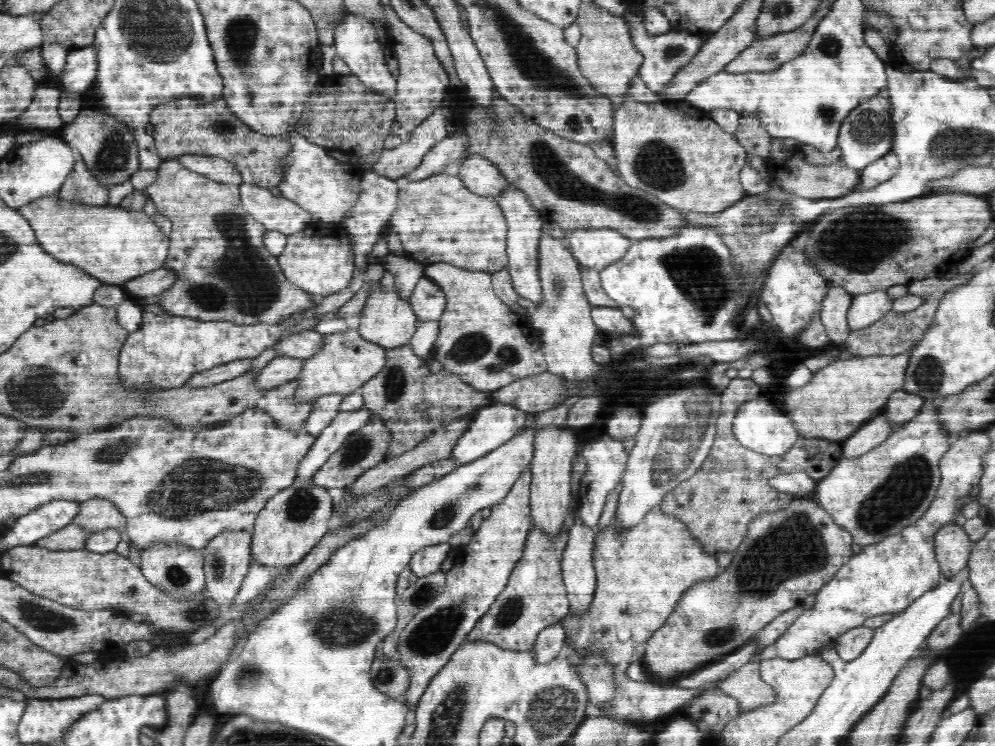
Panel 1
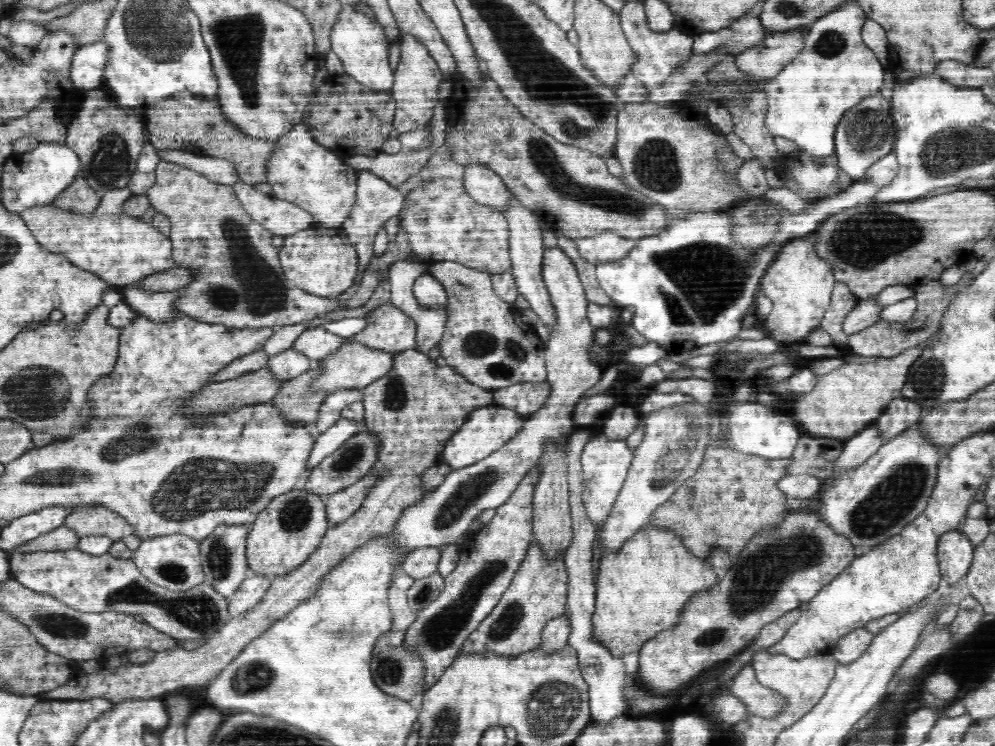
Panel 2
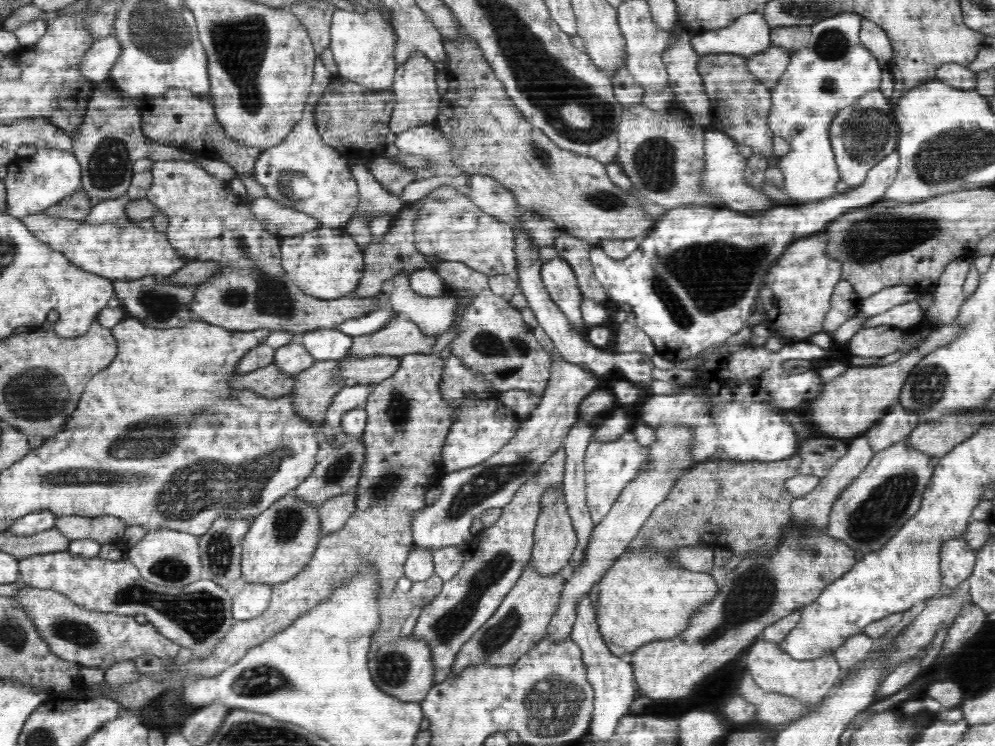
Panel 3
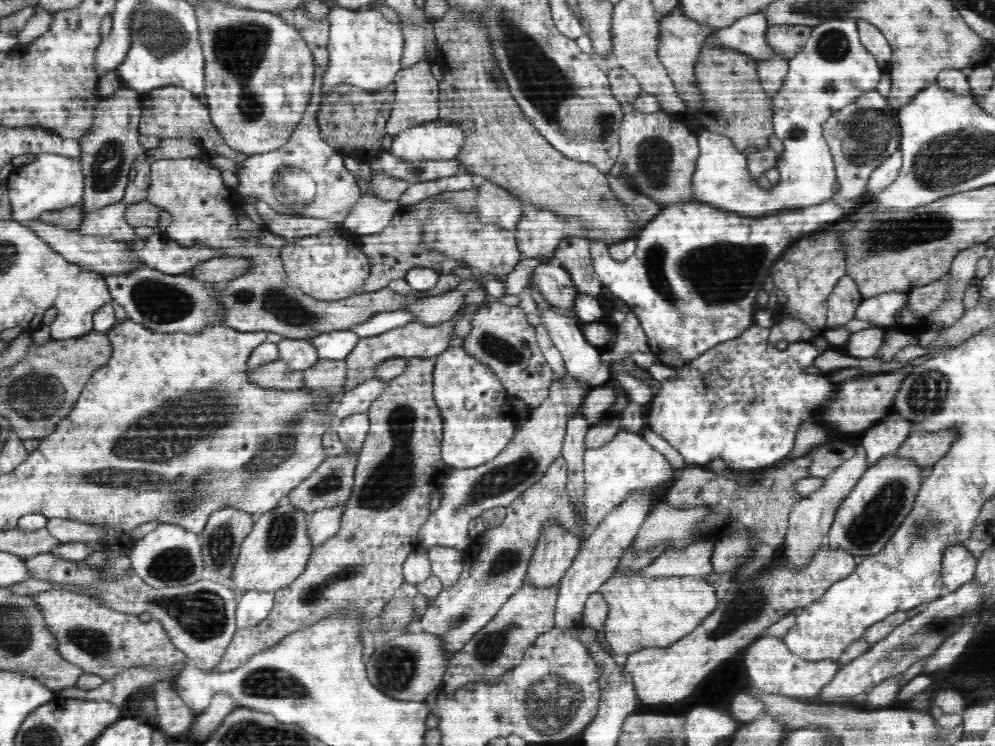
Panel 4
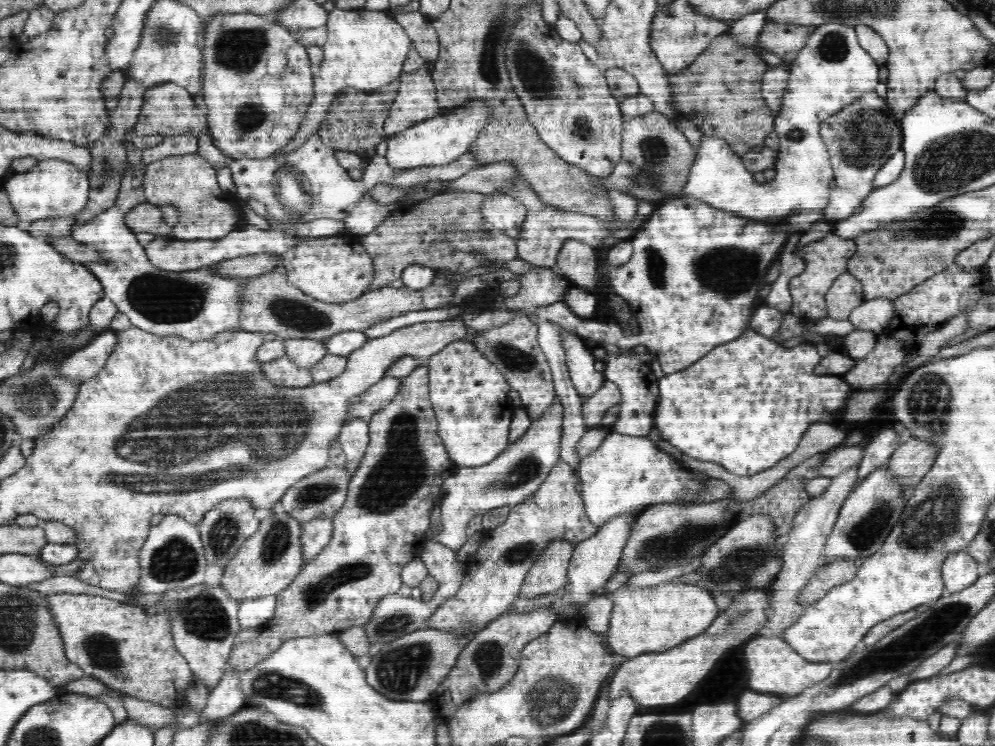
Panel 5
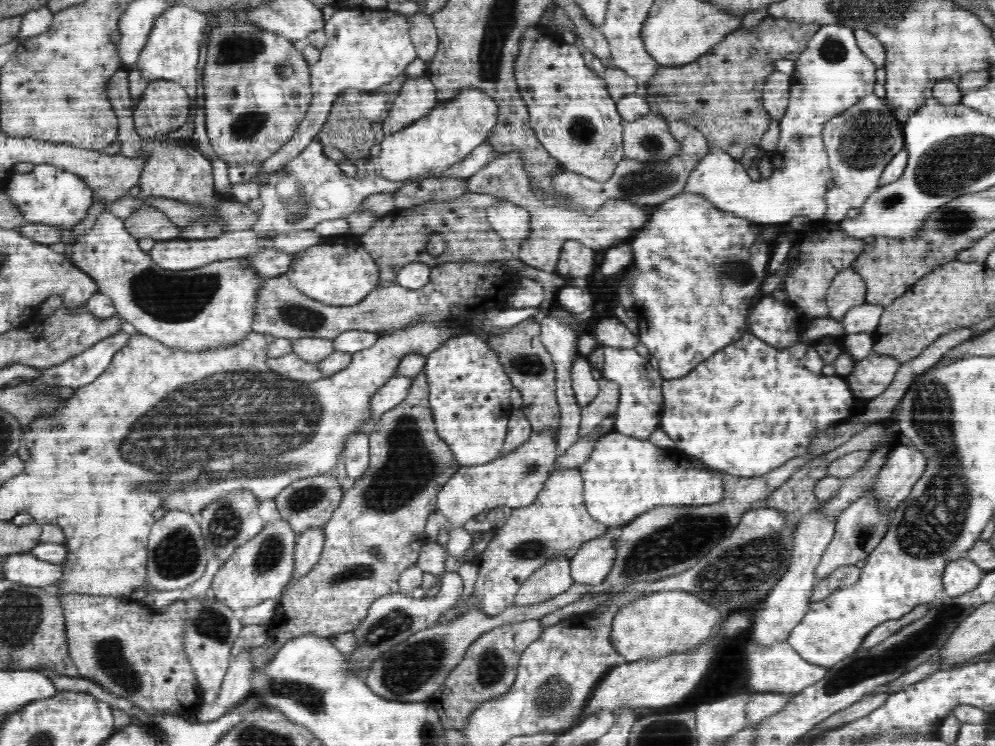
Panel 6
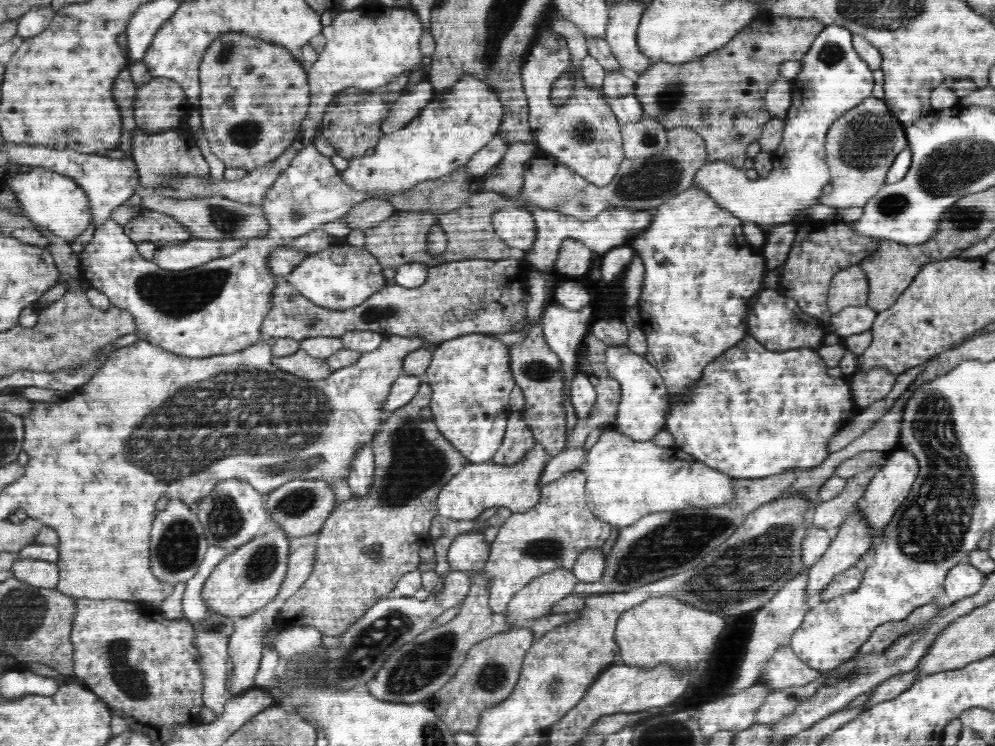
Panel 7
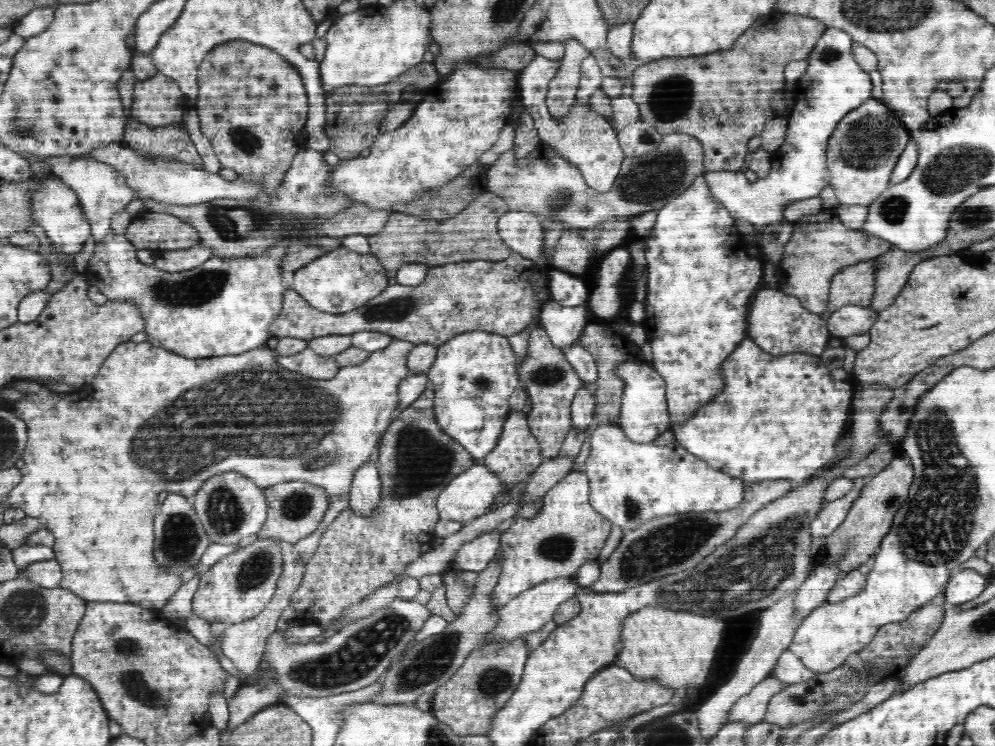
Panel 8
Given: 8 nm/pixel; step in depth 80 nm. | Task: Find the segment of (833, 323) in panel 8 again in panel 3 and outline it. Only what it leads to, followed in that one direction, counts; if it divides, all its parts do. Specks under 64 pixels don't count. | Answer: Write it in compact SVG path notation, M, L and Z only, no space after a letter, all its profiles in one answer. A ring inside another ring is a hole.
M902 284L891 286L863 299L860 311L867 318L873 317L898 306L898 304L917 300L917 298L917 292L909 286Z

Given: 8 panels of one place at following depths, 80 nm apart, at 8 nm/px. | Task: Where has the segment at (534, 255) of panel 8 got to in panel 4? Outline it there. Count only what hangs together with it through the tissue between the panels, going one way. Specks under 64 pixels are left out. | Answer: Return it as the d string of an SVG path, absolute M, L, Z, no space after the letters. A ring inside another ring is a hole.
M489 179L477 182L477 212L484 222L503 226L516 232L523 218L524 204L507 189Z

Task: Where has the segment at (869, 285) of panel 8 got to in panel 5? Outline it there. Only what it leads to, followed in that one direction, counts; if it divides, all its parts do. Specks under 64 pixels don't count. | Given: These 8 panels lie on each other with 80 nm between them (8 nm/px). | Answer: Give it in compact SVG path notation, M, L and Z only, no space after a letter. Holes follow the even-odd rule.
M848 272L836 278L830 290L825 294L828 317L834 320L846 320L851 312L865 301L861 283Z

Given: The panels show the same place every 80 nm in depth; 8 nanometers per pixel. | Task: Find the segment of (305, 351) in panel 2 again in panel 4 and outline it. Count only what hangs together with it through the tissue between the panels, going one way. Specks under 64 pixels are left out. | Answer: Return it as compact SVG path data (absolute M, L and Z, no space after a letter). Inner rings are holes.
M348 329L320 333L308 342L313 345L320 359L345 360L360 340L358 334Z

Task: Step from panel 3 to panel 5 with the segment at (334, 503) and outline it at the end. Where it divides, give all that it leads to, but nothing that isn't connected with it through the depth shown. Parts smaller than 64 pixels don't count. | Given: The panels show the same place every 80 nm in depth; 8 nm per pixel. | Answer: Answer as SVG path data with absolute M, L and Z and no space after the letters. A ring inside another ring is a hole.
M316 518L302 525L301 534L302 558L304 565L312 562L329 543L333 529L332 518Z

